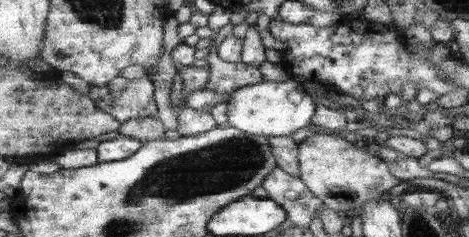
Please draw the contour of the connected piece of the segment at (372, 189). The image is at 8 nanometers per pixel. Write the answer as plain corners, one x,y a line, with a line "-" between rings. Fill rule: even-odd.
319,133
307,137
299,146
301,180
326,206
338,212
362,208
369,200
387,195
391,188
403,182
392,173
387,161
339,135

